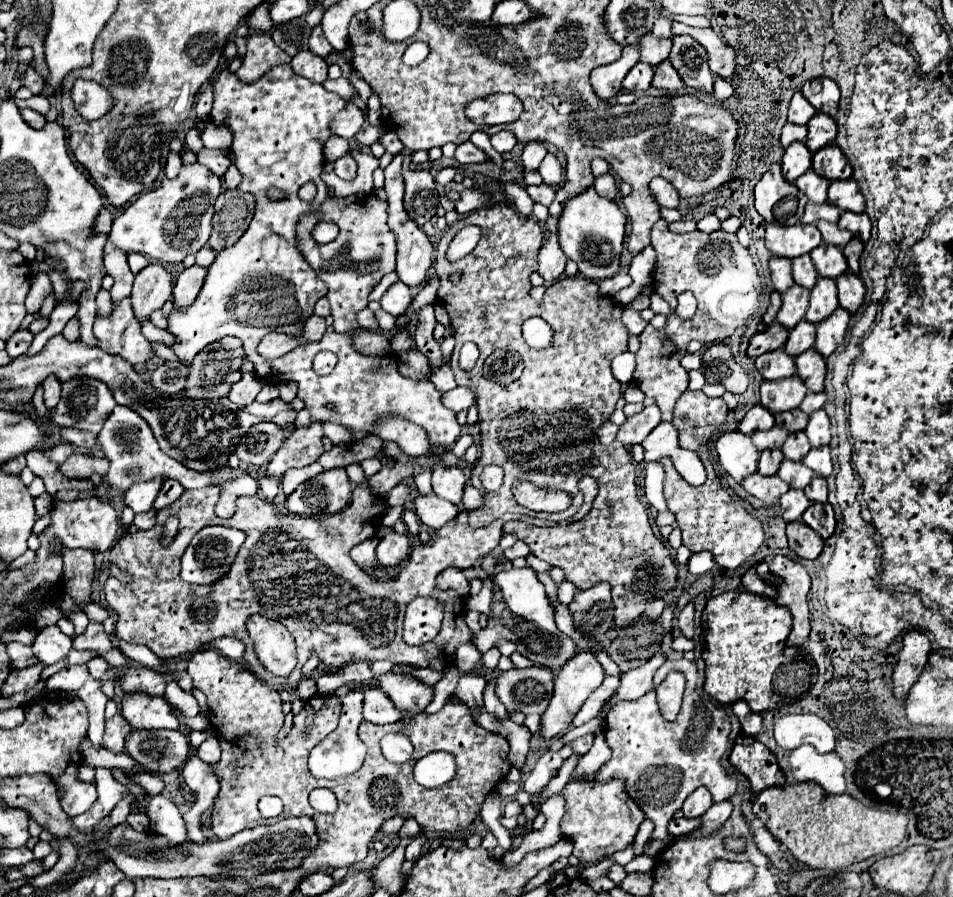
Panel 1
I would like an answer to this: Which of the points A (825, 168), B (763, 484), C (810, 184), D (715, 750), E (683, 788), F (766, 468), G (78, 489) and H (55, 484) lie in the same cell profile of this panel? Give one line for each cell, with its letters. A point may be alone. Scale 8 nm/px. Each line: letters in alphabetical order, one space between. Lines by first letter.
A
B
C
D E
F
G H

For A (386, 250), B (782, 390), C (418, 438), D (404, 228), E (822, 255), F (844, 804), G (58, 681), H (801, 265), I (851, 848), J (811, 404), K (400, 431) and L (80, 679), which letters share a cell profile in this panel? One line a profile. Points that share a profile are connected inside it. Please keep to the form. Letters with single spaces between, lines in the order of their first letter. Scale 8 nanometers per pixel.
A
B
C K
D
E
F I
G L
H
J

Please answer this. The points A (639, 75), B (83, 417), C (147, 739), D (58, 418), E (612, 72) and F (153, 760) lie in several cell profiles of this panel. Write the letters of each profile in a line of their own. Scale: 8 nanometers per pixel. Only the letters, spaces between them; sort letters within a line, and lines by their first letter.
A
B D
C F
E

